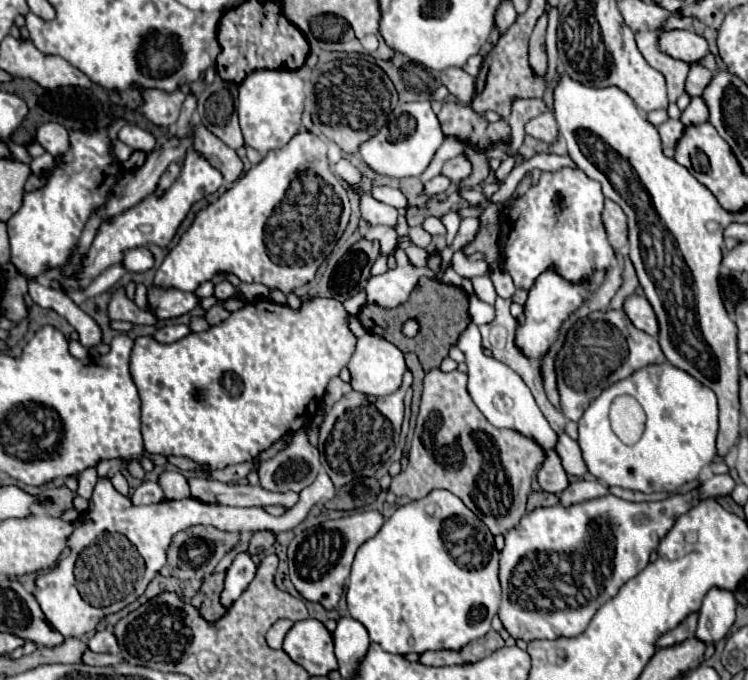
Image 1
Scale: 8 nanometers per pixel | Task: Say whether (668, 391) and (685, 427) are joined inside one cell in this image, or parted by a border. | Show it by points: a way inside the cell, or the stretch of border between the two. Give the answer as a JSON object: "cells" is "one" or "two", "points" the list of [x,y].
{"cells":"one","points":[[672,409]]}

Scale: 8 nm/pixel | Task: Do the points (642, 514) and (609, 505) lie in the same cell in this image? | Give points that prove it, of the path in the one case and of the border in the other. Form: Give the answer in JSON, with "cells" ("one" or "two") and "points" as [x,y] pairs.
{"cells":"one","points":[[626,508]]}

